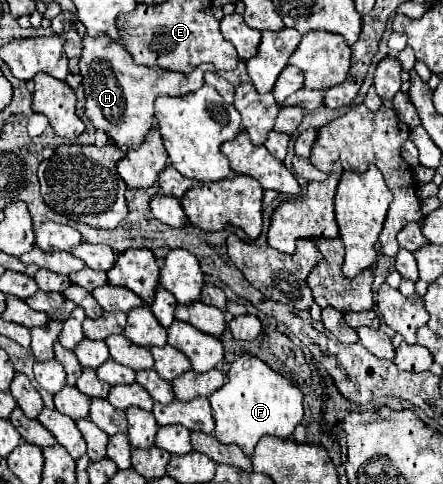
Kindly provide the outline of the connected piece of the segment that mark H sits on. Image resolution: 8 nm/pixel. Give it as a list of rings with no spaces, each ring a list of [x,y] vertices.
[[[107,36],[83,38],[83,54],[81,54],[81,76],[83,88],[87,96],[85,114],[93,122],[97,130],[109,134],[115,146],[119,148],[139,148],[147,136],[147,132],[155,126],[153,102],[157,96],[187,96],[201,88],[203,72],[207,66],[195,68],[193,74],[179,74],[179,72],[165,72],[161,68],[139,66],[131,58],[131,54],[121,46],[113,44]]]

